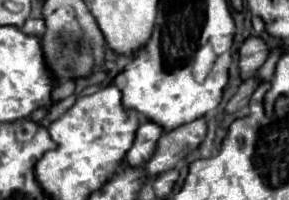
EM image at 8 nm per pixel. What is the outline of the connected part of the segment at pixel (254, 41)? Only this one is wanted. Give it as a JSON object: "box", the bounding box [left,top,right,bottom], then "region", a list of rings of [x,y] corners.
{"box":[239,36,269,78],"region":[[[249,36],[239,48],[239,70],[241,78],[255,76],[257,70],[269,56],[269,44],[259,36]]]}

